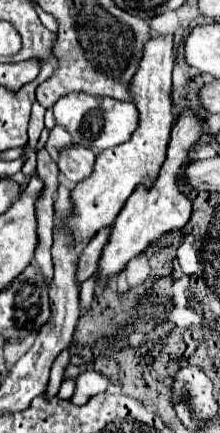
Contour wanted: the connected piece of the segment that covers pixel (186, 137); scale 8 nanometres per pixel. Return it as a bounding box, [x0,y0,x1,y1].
[96,111,202,295]

